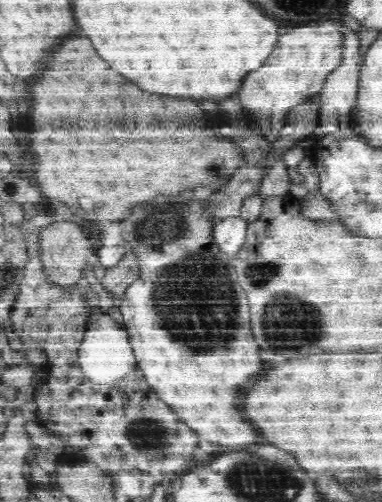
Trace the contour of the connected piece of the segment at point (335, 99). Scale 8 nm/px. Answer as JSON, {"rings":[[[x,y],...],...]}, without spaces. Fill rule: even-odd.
{"rings":[[[346,30],[341,64],[327,76],[321,92],[317,95],[320,100],[319,125],[315,132],[315,138],[323,136],[337,128],[345,128],[351,125],[352,108],[357,106],[358,80],[360,77],[360,66],[357,63],[357,46],[359,46],[358,33]]]}

